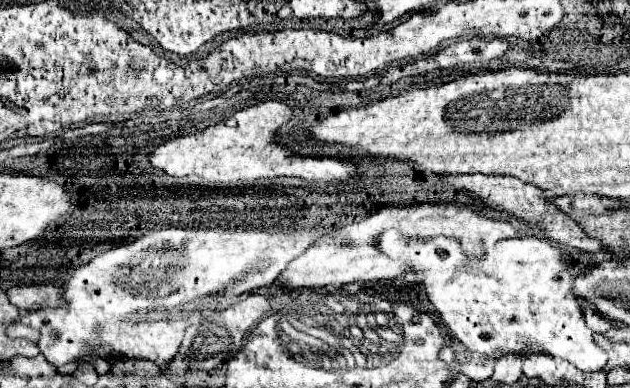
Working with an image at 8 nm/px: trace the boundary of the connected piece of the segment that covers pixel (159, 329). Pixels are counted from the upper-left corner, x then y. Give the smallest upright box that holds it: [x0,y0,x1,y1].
[17,228,333,366]

